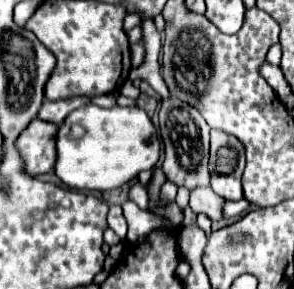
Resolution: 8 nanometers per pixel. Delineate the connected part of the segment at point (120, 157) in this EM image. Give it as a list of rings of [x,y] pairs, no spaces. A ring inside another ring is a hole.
[[[88,104],[70,112],[60,126],[54,172],[72,190],[106,192],[134,180],[142,170],[154,168],[154,164],[158,162],[158,154],[160,140],[156,136],[156,128],[142,108],[100,108]],[[72,124],[80,124],[84,128],[84,136],[80,140],[68,138],[68,130]]]

